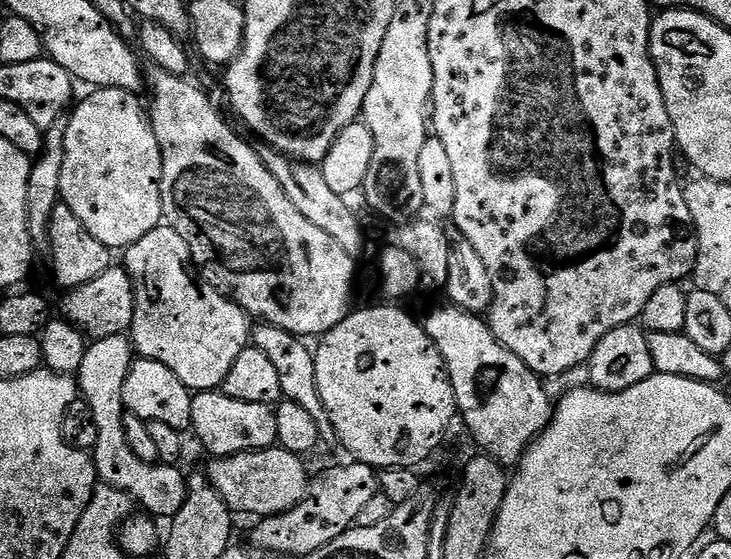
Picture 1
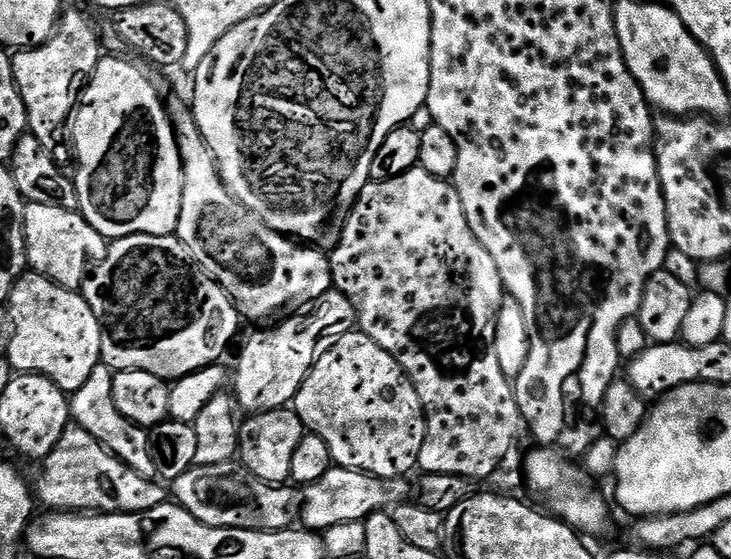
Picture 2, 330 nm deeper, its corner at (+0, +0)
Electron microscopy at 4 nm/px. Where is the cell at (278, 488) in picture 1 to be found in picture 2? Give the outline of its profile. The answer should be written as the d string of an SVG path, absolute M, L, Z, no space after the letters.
M333 467L318 482L307 485L302 492L299 523L305 529L317 534L325 528L339 524L354 524L367 520L370 514L383 512L393 506L403 504L413 495L414 488L404 478L384 480L381 476L371 476L369 472L359 472L353 468Z

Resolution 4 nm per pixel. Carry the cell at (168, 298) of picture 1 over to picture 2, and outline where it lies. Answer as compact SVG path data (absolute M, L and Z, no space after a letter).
M137 234L136 236L127 236L121 240L111 241L106 258L102 258L102 262L92 269L88 279L84 281L82 295L90 306L90 310L94 310L94 318L98 318L102 330L102 354L100 359L113 372L146 370L146 374L154 374L154 378L162 378L169 382L181 380L186 374L194 374L206 366L223 361L225 359L223 357L224 351L231 346L236 331L239 330L240 324L242 325L242 317L236 311L236 305L226 294L226 290L197 266L195 260L192 259L190 250L186 250L186 246L175 235L151 236L150 234Z

